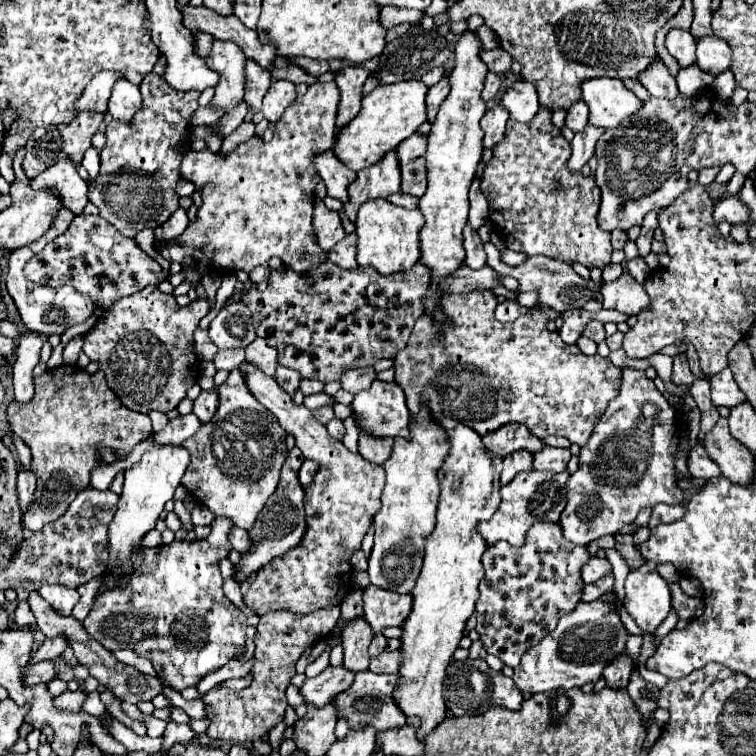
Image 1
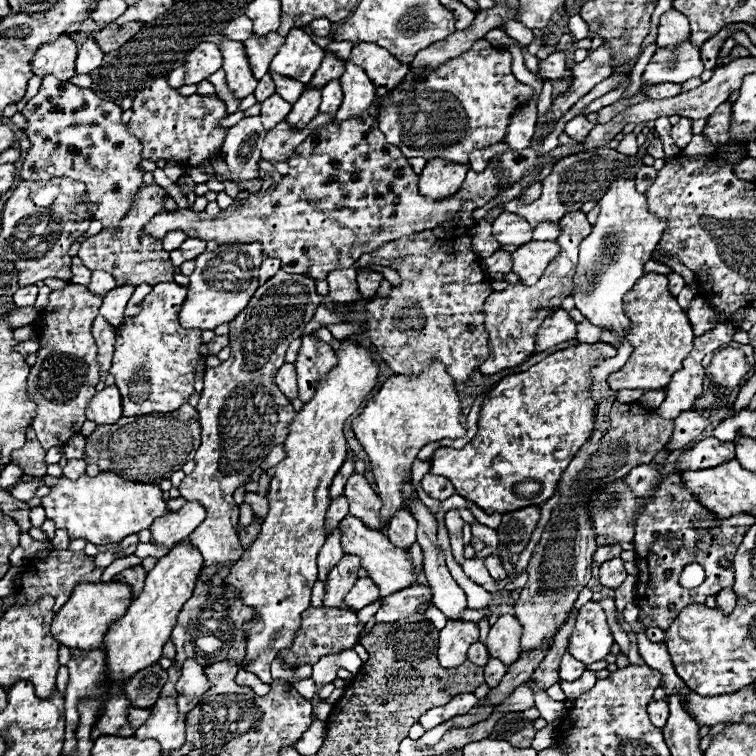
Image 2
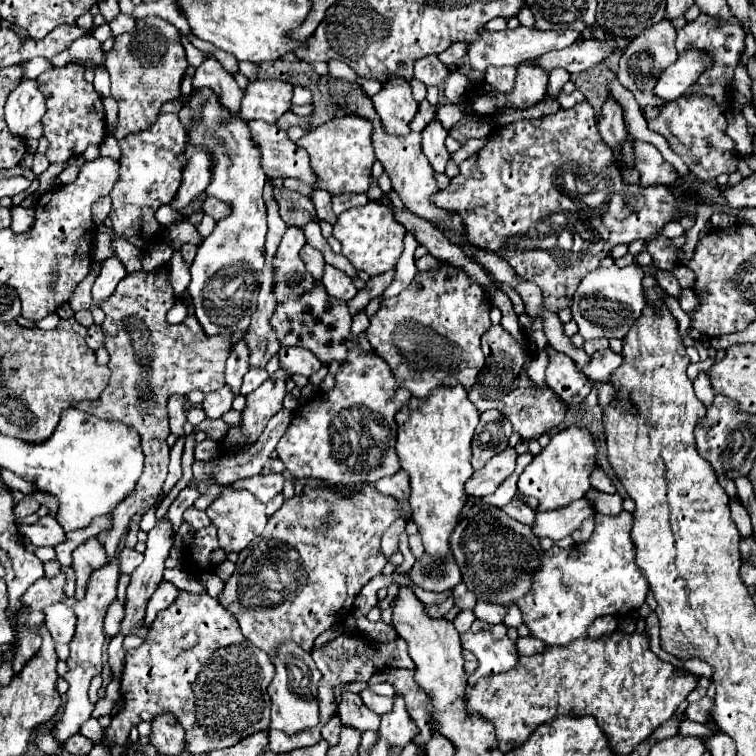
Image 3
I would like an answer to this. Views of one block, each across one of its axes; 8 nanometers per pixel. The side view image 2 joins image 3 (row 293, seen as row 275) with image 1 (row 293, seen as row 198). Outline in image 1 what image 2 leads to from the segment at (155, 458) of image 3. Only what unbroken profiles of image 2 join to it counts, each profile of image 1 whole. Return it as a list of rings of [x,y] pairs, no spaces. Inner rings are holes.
[[[144,288],[114,302],[96,328],[84,336],[82,350],[100,364],[110,390],[126,408],[142,414],[152,410],[168,412],[186,398],[188,388],[198,380],[200,364],[194,356],[192,334],[206,314],[206,300],[194,300],[190,306],[180,308],[174,296],[162,294],[158,288]]]

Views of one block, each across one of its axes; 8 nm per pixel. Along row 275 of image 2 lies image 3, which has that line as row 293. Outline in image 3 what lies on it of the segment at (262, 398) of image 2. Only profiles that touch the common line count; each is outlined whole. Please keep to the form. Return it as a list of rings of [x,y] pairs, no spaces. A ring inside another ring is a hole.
[[[292,226],[282,236],[282,242],[274,256],[274,270],[276,270],[274,292],[278,302],[296,298],[298,294],[308,292],[314,284],[312,274],[306,270],[300,258],[300,250],[304,244],[306,244],[306,236],[302,228]]]

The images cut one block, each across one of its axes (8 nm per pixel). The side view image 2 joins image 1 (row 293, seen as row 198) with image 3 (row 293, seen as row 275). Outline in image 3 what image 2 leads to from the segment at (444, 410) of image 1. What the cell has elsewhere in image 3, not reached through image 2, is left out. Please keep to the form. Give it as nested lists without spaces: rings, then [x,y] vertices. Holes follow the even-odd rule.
[[[444,264],[434,272],[416,272],[404,292],[382,300],[366,334],[372,348],[390,366],[396,382],[412,396],[424,398],[434,388],[448,388],[458,382],[470,390],[484,366],[480,338],[490,328],[488,312],[486,290],[462,270]]]

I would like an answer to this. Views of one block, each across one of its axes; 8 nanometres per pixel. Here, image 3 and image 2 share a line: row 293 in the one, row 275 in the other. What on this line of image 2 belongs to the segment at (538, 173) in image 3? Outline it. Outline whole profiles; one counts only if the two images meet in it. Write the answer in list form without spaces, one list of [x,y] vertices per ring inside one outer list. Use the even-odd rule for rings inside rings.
[[[584,212],[566,214],[566,218],[560,220],[560,236],[556,238],[560,252],[556,258],[548,264],[546,272],[534,286],[526,286],[522,282],[508,284],[502,292],[492,292],[484,302],[484,316],[486,316],[486,332],[490,342],[490,356],[480,366],[480,372],[490,376],[502,368],[512,368],[522,364],[528,356],[534,354],[534,340],[536,332],[542,326],[546,318],[550,318],[556,310],[560,310],[560,304],[566,296],[574,290],[574,272],[576,272],[576,260],[578,260],[578,242],[590,234],[592,224],[586,220]]]

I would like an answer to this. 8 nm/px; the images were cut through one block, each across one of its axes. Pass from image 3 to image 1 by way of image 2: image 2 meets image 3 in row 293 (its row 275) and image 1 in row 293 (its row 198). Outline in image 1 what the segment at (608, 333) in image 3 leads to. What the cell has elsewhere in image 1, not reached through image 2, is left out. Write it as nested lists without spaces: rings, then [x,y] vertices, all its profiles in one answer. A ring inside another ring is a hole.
[[[628,272],[600,288],[600,302],[602,308],[618,310],[626,316],[638,316],[642,310],[650,308],[650,298],[644,292],[644,286],[638,284]]]

